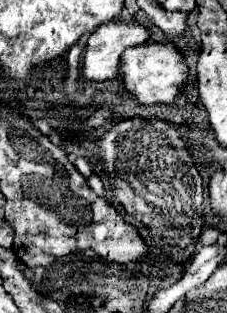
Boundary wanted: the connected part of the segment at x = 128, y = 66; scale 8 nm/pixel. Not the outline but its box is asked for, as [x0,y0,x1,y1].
[121,42,189,106]

